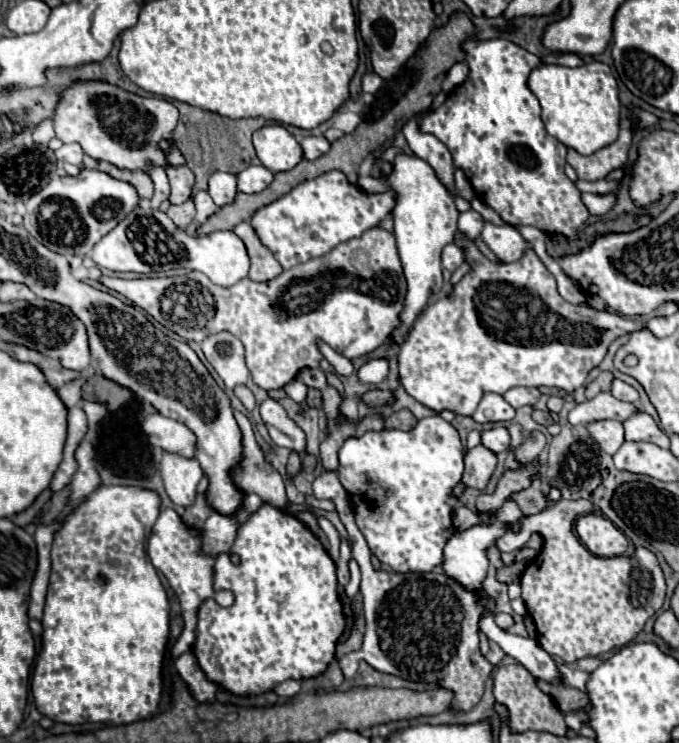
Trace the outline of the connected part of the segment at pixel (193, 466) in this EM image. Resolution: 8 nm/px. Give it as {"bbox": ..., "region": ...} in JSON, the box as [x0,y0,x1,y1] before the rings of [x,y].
{"bbox":[159,451,203,505],"region":[[[165,451],[159,461],[159,471],[169,499],[175,505],[191,505],[197,493],[197,483],[203,477],[199,461],[195,457],[185,459],[183,455],[173,455]]]}

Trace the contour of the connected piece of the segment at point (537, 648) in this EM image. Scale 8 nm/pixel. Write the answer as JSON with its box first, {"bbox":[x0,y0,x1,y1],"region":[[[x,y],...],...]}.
{"bbox":[479,615,563,683],"region":[[[485,615],[479,625],[481,625],[481,631],[489,637],[489,641],[495,641],[509,657],[519,661],[535,679],[541,679],[547,683],[563,681],[563,675],[557,669],[557,663],[535,639],[513,635],[505,629],[499,629],[493,621],[493,615]]]}

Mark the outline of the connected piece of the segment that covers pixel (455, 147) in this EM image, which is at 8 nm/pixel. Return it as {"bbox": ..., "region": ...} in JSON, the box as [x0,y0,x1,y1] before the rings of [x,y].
{"bbox":[421,39,589,241],"region":[[[507,39],[465,41],[463,49],[471,69],[469,77],[457,93],[451,93],[441,107],[421,121],[421,131],[435,135],[447,145],[453,155],[455,169],[465,173],[475,195],[497,211],[505,223],[531,225],[547,235],[563,235],[567,241],[575,241],[579,237],[579,229],[589,219],[589,211],[581,201],[581,191],[565,175],[567,147],[545,131],[539,101],[527,87],[527,77],[531,69],[541,65],[541,59]]]}

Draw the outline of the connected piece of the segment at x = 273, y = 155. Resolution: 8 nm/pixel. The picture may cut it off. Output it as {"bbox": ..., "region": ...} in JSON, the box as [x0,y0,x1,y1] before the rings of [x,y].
{"bbox":[253,125,303,173],"region":[[[265,125],[253,133],[253,145],[261,163],[273,173],[289,171],[303,159],[297,139],[281,125]]]}

